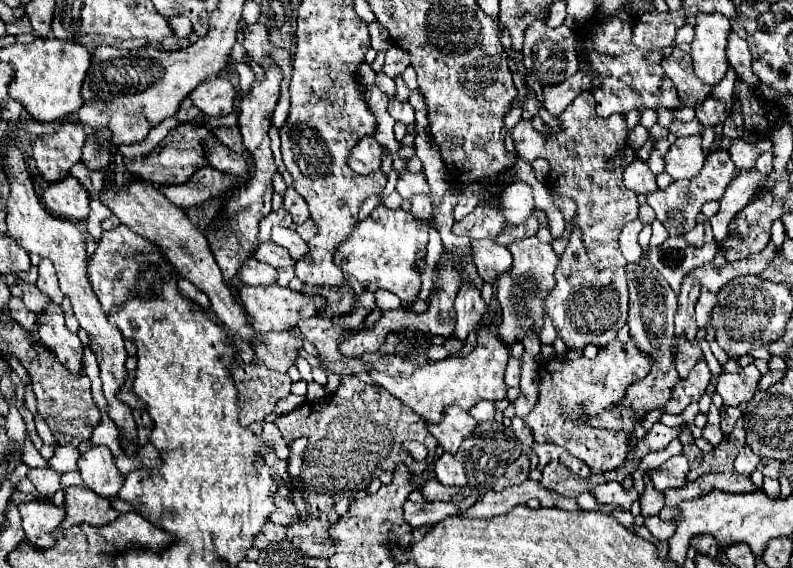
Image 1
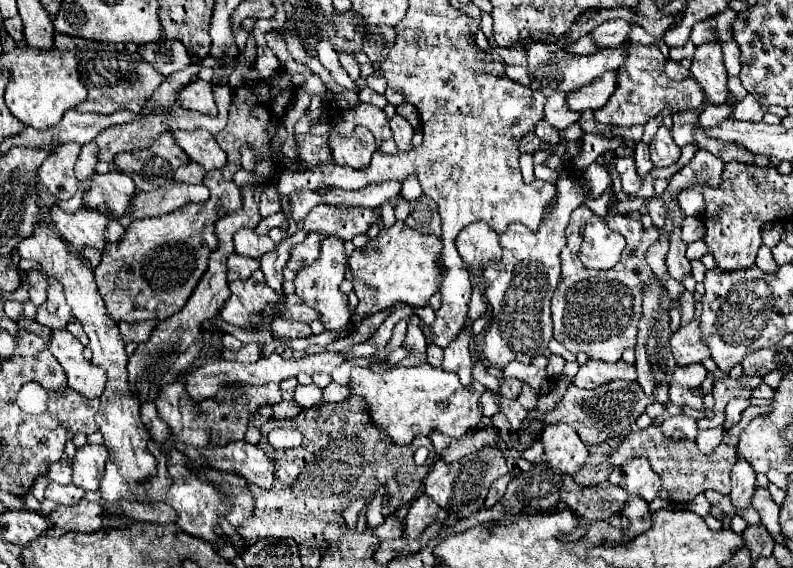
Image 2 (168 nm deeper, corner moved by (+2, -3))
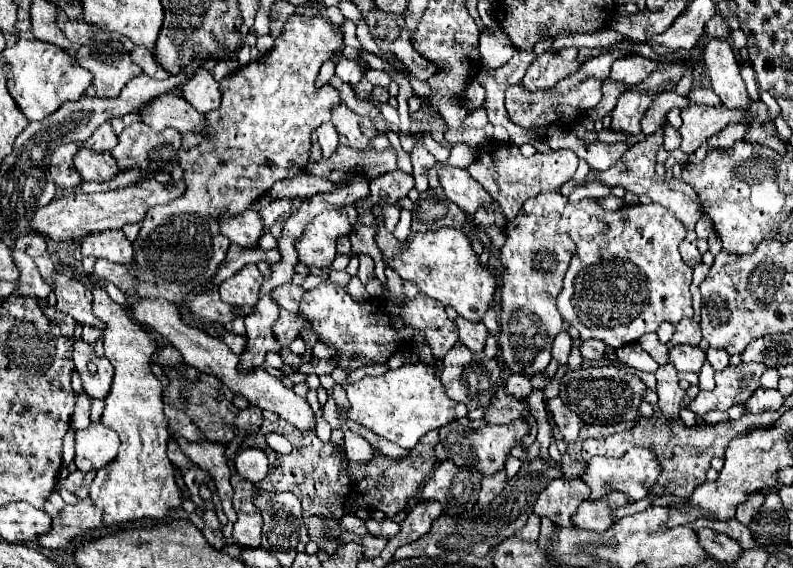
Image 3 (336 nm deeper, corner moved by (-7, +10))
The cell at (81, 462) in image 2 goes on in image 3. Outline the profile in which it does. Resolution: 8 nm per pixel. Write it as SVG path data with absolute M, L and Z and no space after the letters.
M91 423L75 435L75 467L79 471L97 471L117 457L119 439L103 423Z

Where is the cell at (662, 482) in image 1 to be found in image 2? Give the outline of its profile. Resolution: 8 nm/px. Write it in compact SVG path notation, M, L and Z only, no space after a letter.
M632 460L628 464L622 464L620 470L624 472L622 488L628 494L638 494L648 502L660 496L662 482L660 476L650 468L648 460Z

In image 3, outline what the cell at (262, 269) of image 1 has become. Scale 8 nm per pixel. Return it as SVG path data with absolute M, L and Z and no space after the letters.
M231 243L227 249L227 257L225 261L219 265L217 275L213 277L213 285L223 283L225 279L233 277L237 271L241 271L245 265L249 263L259 263L259 261L267 261L267 263L277 263L281 259L279 249L271 249L271 251L263 251L263 249L245 249L241 245Z

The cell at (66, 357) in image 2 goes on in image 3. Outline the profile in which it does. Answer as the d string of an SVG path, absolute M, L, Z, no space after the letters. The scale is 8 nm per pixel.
M79 339L73 341L73 363L81 375L85 393L93 399L105 399L113 381L113 365L109 359L99 357L93 345Z

